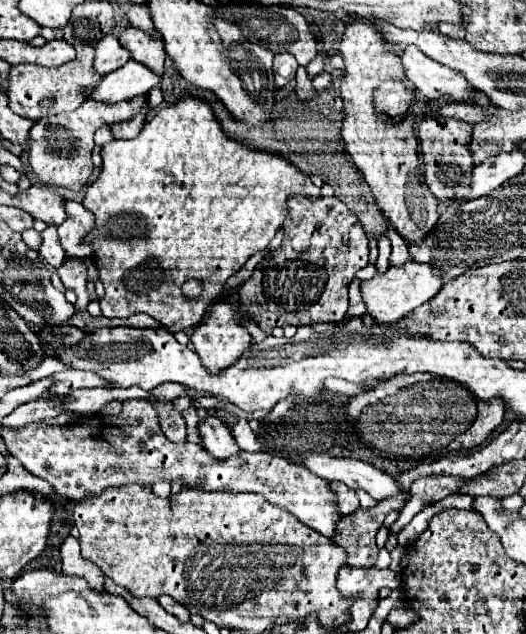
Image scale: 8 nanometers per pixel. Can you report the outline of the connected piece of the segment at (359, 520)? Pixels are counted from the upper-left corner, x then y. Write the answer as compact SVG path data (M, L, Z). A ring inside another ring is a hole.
M393 496L391 500L379 500L377 506L363 510L359 508L357 512L353 512L351 516L343 516L337 524L337 536L333 538L335 544L343 546L349 554L347 564L355 568L355 538L361 538L361 544L367 546L367 568L375 566L377 560L377 544L375 544L375 534L381 528L385 516L391 510L397 510L403 506L403 496ZM367 538L367 542L365 542ZM371 538L371 540L369 540Z

